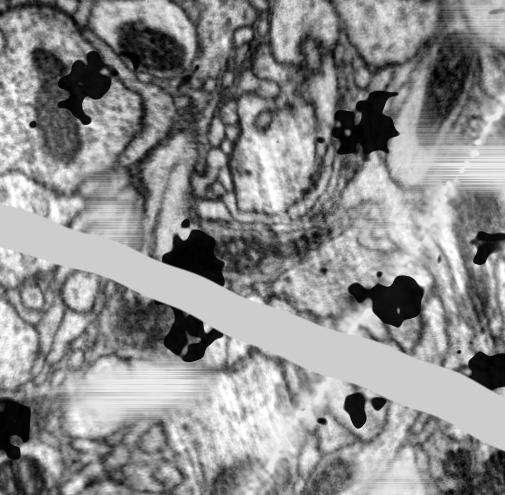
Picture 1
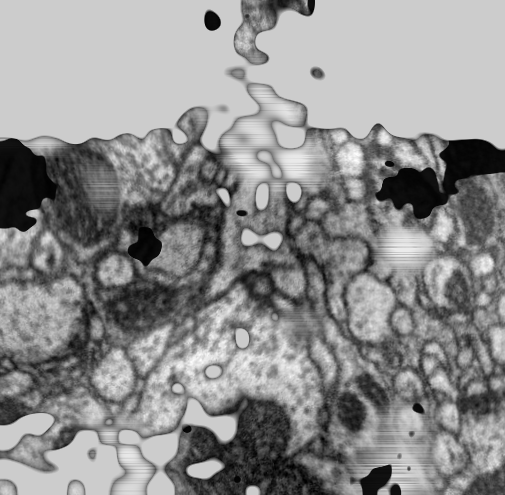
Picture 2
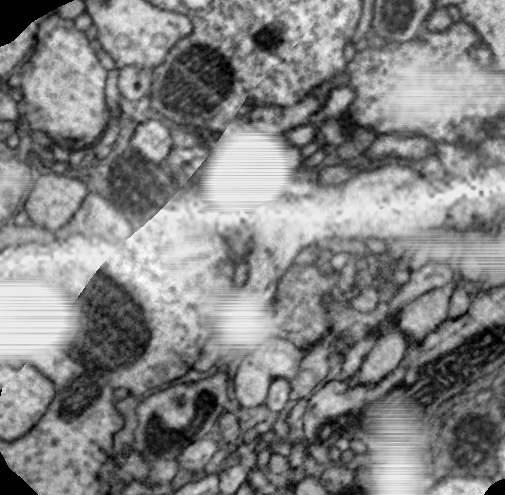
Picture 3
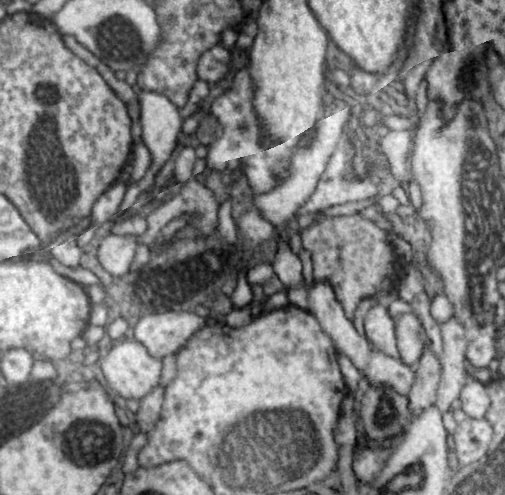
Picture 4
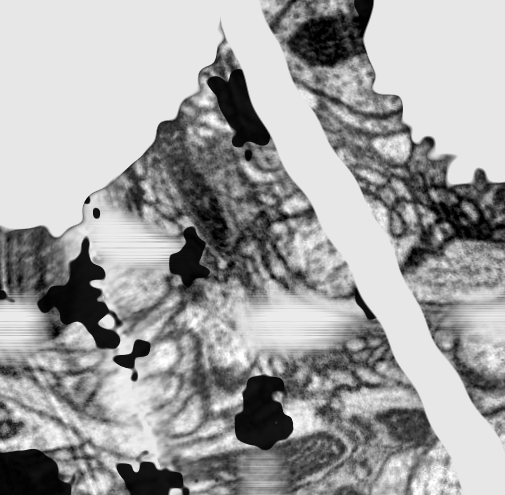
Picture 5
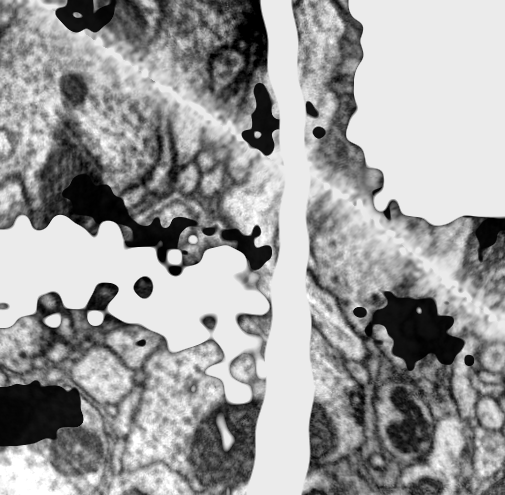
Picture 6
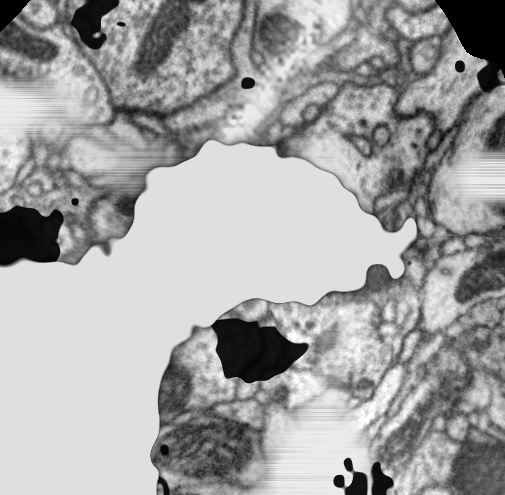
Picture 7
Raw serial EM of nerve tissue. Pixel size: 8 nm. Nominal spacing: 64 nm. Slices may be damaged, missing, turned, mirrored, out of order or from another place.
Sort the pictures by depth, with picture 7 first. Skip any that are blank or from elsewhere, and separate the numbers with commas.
7, 1, 5, 4, 6, 3, 2

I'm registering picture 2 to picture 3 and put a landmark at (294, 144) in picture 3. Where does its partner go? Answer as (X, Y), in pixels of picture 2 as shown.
(206, 187)

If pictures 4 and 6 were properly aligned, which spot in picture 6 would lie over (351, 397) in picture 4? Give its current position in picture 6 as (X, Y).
(363, 400)

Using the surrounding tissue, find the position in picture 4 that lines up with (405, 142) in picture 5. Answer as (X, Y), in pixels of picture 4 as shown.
(152, 104)

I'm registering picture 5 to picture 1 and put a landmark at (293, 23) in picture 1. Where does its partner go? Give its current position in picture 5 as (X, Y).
(489, 260)

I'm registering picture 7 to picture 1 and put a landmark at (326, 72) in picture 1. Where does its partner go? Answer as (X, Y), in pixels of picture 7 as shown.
(404, 167)

